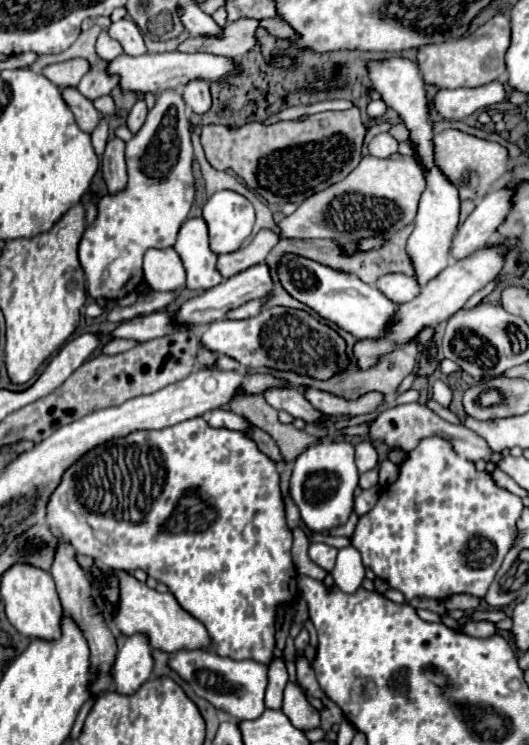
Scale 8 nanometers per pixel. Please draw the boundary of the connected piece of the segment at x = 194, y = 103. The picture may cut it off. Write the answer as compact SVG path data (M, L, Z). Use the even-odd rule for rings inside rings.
M192 80L182 88L182 96L186 106L190 108L190 112L194 114L206 114L212 106L212 98L210 98L210 84L206 80Z

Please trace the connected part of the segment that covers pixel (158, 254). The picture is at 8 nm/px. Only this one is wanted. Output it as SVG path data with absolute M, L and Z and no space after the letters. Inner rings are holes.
M174 248L148 250L144 254L144 280L154 290L178 290L186 284L184 266Z

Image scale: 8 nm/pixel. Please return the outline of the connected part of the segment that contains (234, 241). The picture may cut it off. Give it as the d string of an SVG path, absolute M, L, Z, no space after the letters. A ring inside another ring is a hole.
M220 190L208 198L204 220L210 230L210 250L214 254L230 254L252 234L254 208L244 196Z

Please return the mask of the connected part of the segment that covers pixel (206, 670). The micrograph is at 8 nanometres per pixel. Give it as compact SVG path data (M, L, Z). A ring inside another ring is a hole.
M178 650L170 654L168 666L184 678L192 690L212 702L218 710L234 718L258 718L264 712L264 690L268 684L268 666L254 660L222 658L214 650Z

